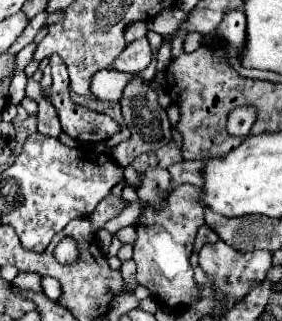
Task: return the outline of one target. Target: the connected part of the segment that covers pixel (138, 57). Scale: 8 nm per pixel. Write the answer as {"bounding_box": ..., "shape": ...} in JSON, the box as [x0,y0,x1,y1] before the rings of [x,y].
{"bounding_box":[113,37,151,73],"shape":[[[141,37],[127,45],[127,49],[121,53],[121,57],[113,63],[117,71],[127,73],[141,73],[151,63],[151,45],[147,37]]]}

